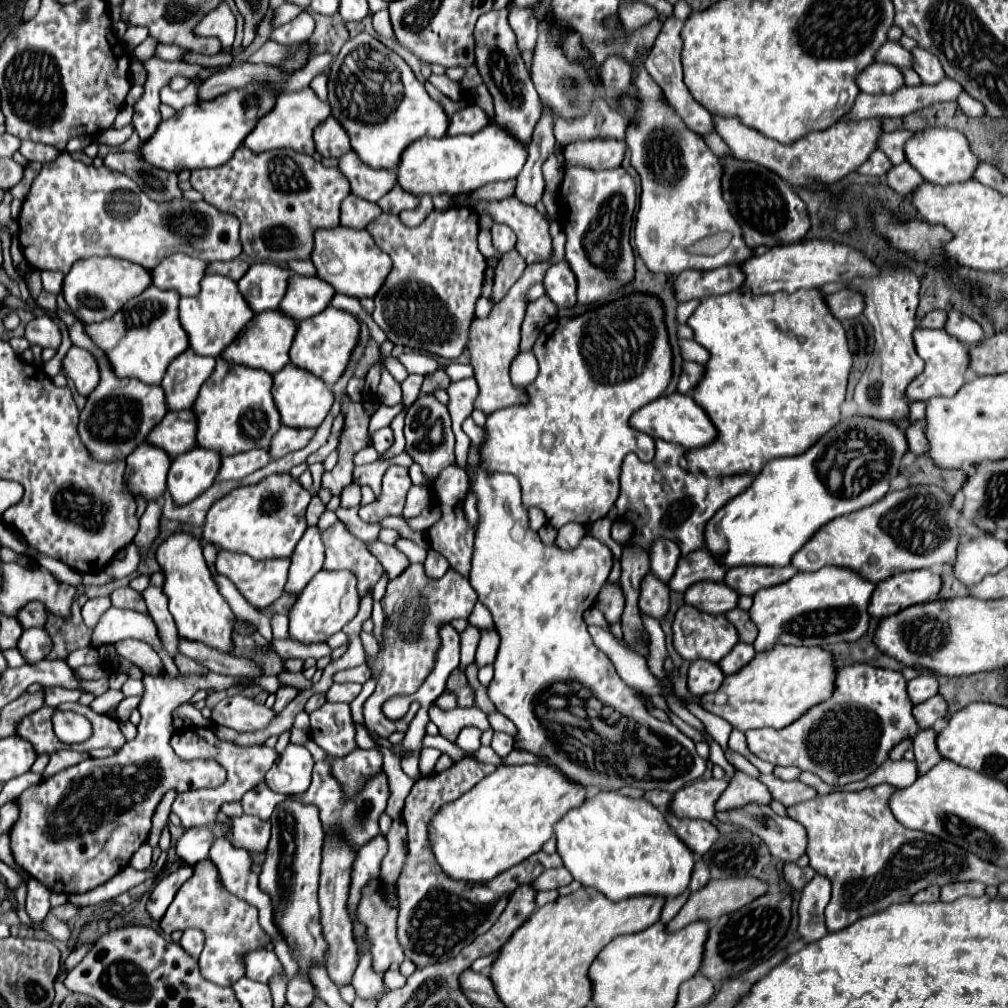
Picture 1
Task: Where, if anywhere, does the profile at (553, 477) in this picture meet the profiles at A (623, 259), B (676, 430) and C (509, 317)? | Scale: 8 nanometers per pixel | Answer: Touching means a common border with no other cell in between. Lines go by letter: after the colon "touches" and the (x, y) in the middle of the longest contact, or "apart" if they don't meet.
A: touches (602, 304)
B: touches (636, 411)
C: touches (514, 405)

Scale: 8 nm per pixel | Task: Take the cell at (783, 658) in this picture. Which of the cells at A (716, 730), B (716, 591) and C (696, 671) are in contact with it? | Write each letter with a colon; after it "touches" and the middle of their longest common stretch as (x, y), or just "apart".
A: touches (715, 714)
B: apart
C: touches (714, 690)

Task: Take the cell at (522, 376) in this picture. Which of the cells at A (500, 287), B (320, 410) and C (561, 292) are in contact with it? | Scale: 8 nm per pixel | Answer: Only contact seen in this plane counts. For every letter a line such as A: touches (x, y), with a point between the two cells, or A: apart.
A: apart
B: apart
C: apart

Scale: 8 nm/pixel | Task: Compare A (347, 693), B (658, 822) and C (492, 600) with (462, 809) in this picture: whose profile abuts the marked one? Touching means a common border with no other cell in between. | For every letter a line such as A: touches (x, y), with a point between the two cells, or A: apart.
A: apart
B: touches (568, 811)
C: touches (566, 776)

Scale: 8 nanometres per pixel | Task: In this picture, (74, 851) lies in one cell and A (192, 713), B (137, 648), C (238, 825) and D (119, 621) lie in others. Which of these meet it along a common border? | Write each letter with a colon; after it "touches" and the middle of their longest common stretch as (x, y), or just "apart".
A: touches (176, 707)
B: touches (153, 672)
C: apart
D: touches (170, 673)

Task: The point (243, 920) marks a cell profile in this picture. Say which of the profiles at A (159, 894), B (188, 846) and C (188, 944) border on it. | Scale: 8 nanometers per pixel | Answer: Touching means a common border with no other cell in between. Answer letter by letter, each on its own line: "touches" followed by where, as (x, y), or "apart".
A: touches (176, 893)
B: touches (200, 861)
C: touches (203, 933)

